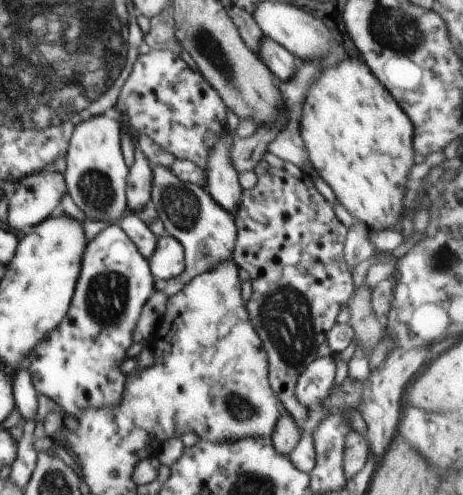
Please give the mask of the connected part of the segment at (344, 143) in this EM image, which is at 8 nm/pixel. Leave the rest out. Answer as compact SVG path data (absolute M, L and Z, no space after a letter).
M347 56L345 61L319 72L321 77L311 85L299 119L300 135L305 143L308 159L319 177L331 187L337 201L367 229L384 231L403 219L404 199L408 175L415 165L413 155L413 124L399 107L395 98L377 81L362 59Z

